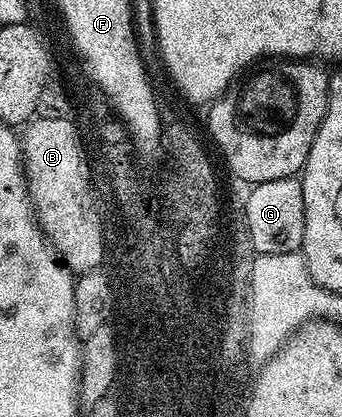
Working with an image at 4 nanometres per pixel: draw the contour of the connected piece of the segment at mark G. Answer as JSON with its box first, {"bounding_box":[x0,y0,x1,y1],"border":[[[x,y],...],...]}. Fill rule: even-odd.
{"bounding_box":[245,176,305,255],"border":[[[296,176],[283,179],[271,179],[250,188],[245,197],[245,229],[249,232],[247,241],[253,245],[254,254],[287,255],[296,253],[303,243],[303,223],[305,222],[305,208],[303,207],[303,187]]]}

